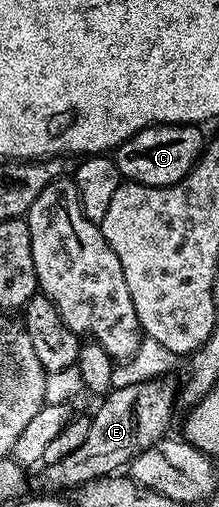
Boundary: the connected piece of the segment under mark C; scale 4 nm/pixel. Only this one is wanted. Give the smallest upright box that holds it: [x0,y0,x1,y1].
[115,124,203,185]

